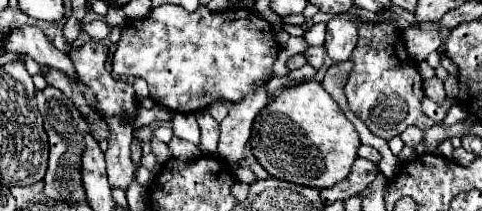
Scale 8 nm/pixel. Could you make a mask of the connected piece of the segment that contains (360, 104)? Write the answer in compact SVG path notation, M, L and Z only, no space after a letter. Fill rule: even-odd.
M383 16L377 22L361 22L357 26L357 32L359 42L351 54L353 72L349 74L349 80L345 84L345 96L351 112L367 122L367 128L375 136L385 140L399 136L407 126L417 126L421 130L431 128L433 120L421 110L423 80L403 44L397 20L391 16Z

